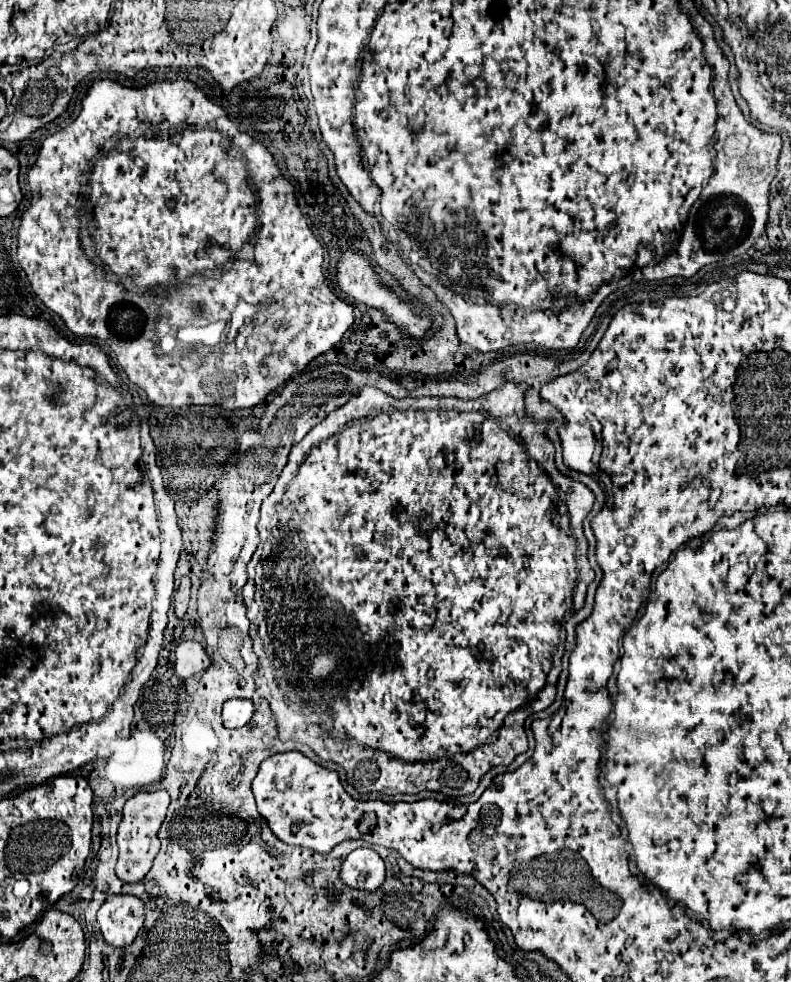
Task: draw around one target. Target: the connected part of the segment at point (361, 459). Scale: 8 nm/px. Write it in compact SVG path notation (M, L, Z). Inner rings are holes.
M505 381L491 393L479 399L473 399L473 411L469 413L455 411L455 409L431 409L431 411L409 409L409 411L379 413L375 417L367 417L359 421L357 425L349 425L341 433L311 447L311 451L301 461L295 481L287 487L281 499L283 503L275 507L273 519L269 519L265 531L261 533L257 551L247 563L249 579L243 587L243 603L247 607L247 619L251 623L249 637L253 639L253 649L259 659L255 685L257 685L257 693L269 699L273 719L277 723L279 739L305 743L323 761L333 761L341 765L347 773L347 781L361 795L419 793L425 789L443 793L447 797L471 795L477 789L479 779L491 767L509 765L519 753L527 751L527 735L523 731L523 723L535 711L535 703L537 703L537 711L553 703L561 665L559 661L555 661L551 669L551 657L559 645L561 619L573 607L573 589L577 585L575 539L571 533L563 531L559 525L561 513L557 511L557 501L559 501L557 489L561 491L561 499L567 503L565 483L573 479L563 475L555 467L555 449L545 435L549 421L535 423L535 421L529 421L529 417L525 415L525 393L527 393L525 383ZM321 657L329 657L333 661L333 669L327 675L313 673L315 671L313 667L317 659ZM499 727L509 727L509 739L499 737L485 743Z

